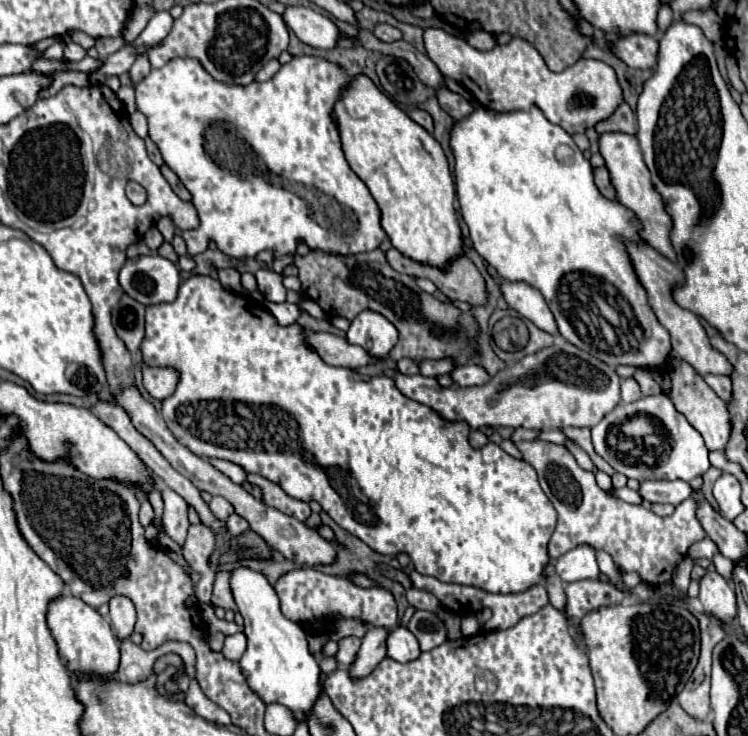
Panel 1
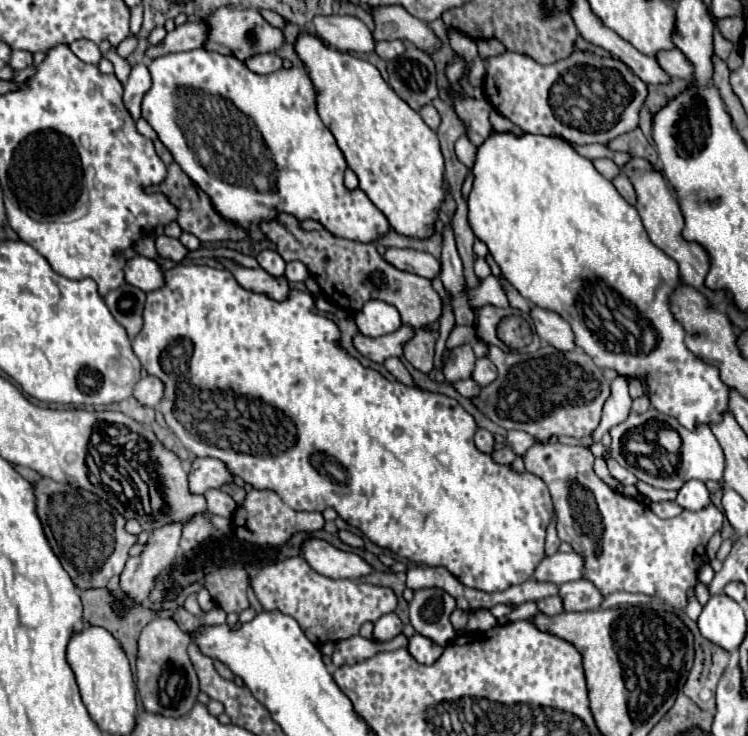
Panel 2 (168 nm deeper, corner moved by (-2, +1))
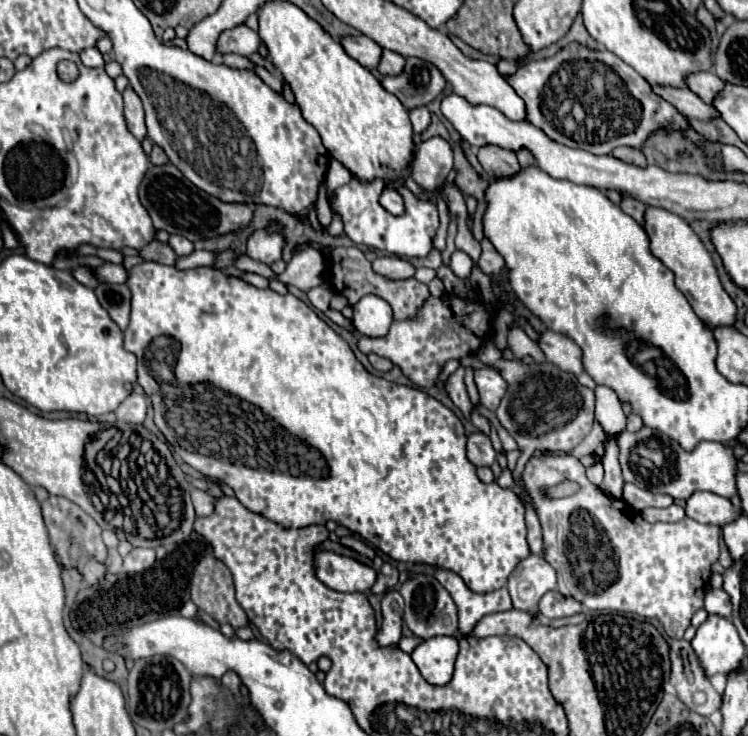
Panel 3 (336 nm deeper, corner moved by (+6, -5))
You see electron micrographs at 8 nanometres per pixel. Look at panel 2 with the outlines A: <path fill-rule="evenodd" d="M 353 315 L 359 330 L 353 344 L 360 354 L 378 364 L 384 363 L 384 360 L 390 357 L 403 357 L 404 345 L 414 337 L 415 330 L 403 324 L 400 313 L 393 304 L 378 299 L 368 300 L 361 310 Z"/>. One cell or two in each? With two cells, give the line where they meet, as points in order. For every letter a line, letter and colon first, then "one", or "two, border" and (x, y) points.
A: two, border (402, 324), (394, 331), (383, 335), (372, 337), (361, 332), (359, 333)

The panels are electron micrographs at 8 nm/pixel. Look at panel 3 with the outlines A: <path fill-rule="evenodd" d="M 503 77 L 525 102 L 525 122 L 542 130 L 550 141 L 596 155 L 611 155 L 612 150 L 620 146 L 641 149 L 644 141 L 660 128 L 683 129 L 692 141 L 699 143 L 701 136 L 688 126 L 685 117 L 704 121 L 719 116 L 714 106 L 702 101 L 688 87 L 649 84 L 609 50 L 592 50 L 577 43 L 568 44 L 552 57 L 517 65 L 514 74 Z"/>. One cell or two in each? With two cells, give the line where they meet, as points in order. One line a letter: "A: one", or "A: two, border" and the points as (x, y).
A: two, border (649, 84), (649, 87), (656, 94), (666, 99), (685, 116)

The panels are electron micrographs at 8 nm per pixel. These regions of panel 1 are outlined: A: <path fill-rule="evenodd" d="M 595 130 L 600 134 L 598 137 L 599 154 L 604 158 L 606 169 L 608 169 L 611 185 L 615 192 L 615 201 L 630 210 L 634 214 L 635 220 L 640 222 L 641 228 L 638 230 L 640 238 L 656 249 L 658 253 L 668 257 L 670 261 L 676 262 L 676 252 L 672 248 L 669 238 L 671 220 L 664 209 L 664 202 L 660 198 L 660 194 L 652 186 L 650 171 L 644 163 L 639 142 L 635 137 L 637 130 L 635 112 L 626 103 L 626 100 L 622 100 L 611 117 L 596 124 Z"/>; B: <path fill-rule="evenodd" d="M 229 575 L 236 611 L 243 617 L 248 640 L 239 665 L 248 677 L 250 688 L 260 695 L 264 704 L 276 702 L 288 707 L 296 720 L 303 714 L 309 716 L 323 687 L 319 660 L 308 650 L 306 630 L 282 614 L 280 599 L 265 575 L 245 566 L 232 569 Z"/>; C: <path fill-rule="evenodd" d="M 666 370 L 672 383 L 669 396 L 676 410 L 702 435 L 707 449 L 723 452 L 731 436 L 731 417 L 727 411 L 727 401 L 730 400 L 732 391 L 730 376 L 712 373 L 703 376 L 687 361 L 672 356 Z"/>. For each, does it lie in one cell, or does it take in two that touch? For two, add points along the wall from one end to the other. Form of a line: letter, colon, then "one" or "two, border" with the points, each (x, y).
A: two, border (600, 134), (607, 131), (623, 131), (634, 135)
B: one
C: two, border (703, 376), (703, 380), (726, 402)

